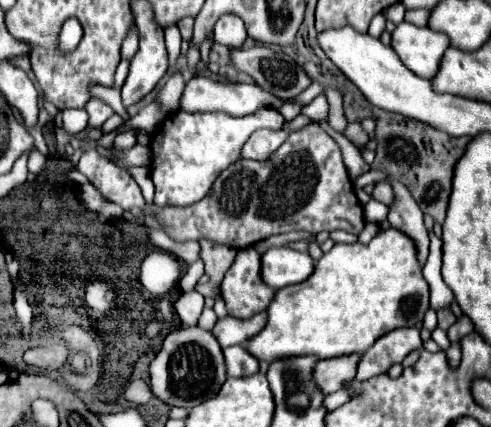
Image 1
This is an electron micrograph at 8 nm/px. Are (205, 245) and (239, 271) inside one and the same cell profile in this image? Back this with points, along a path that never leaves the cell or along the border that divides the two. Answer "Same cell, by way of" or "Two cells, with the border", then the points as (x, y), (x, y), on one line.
Two cells, with the border (221, 296), (222, 280), (224, 279), (225, 273), (228, 271), (228, 268), (233, 264), (236, 254), (238, 253), (238, 249)

